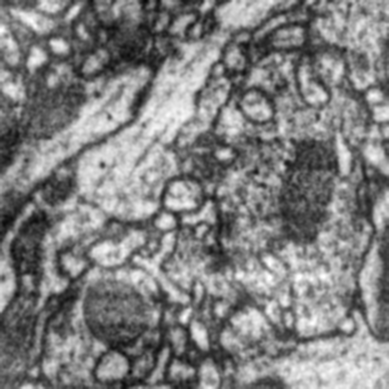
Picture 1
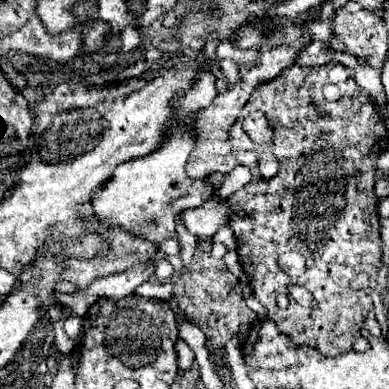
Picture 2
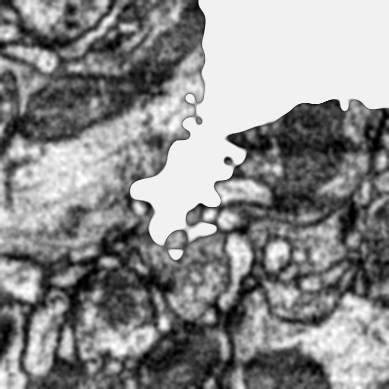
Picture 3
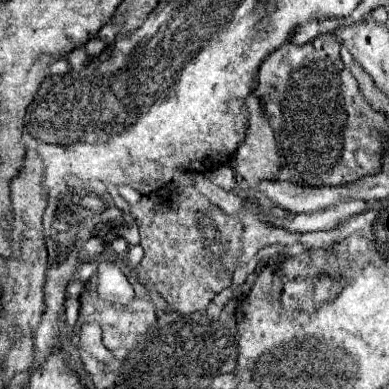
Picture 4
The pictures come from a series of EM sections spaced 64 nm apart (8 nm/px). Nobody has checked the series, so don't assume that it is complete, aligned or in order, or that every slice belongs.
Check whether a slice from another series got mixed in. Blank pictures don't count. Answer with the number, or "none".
none

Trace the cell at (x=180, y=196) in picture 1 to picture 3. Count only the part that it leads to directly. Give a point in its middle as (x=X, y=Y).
(x=232, y=190)

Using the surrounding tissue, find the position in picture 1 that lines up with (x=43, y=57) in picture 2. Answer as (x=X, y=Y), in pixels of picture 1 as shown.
(x=35, y=29)

